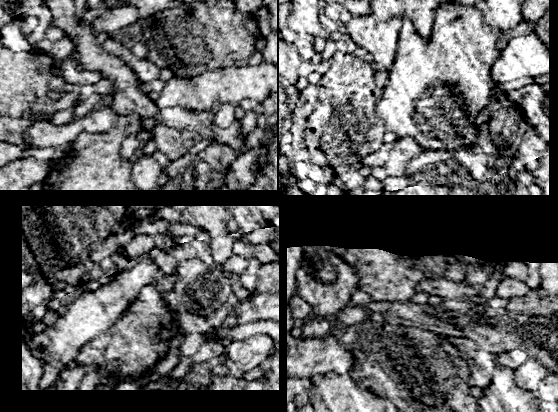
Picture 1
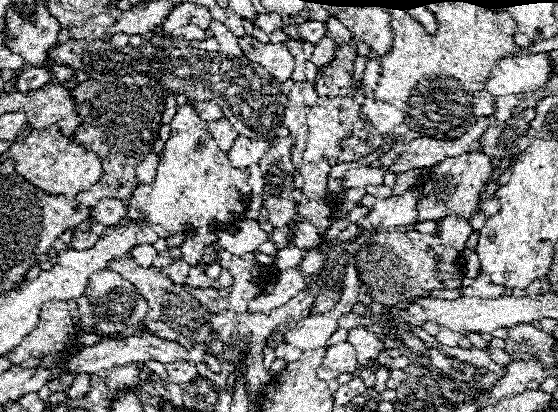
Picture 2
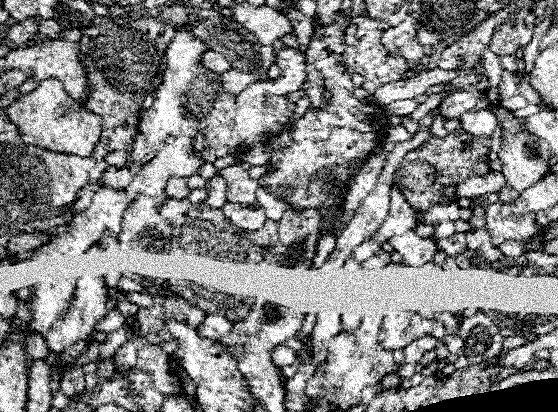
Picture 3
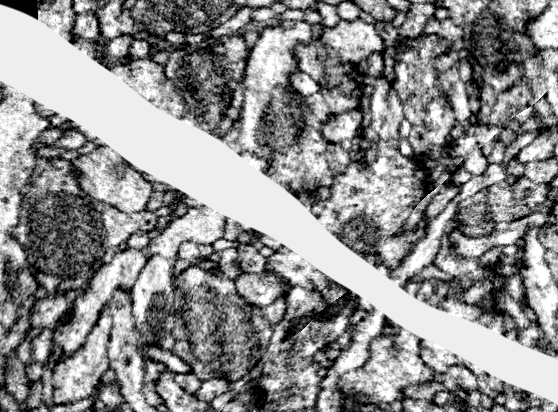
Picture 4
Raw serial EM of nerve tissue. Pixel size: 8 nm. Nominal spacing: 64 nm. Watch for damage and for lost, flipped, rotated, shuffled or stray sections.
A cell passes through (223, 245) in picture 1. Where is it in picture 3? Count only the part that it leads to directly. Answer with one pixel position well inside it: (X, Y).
(178, 189)

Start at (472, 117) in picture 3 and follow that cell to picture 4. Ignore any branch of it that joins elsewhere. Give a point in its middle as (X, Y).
(542, 173)

